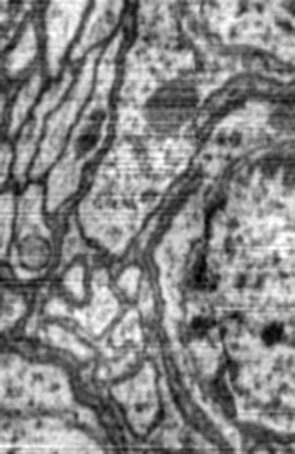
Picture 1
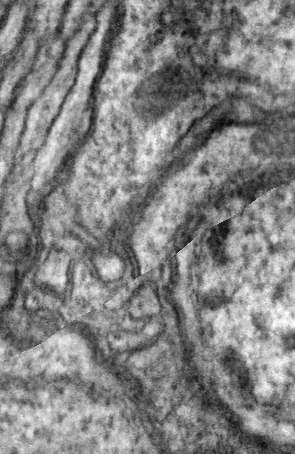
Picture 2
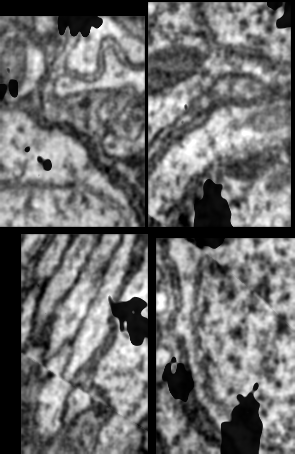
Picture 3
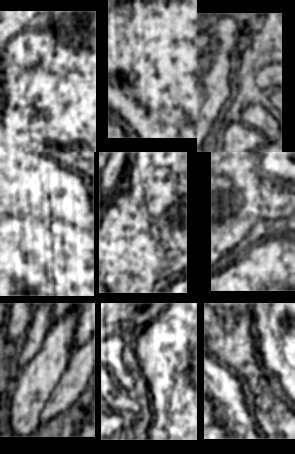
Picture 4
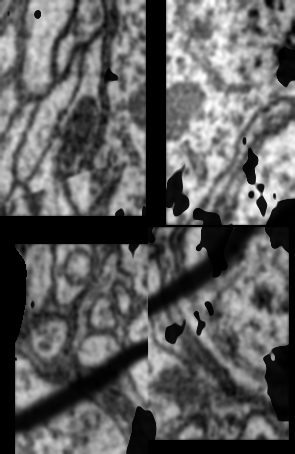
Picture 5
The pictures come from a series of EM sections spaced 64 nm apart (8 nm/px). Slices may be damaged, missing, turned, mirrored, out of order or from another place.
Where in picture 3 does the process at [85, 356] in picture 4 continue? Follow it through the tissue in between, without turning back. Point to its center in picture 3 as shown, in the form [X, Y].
[79, 400]

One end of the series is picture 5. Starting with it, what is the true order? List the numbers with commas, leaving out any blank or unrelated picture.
5, 1, 2, 3, 4

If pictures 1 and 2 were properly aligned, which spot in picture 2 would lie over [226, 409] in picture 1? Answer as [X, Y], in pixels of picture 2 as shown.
[243, 381]

